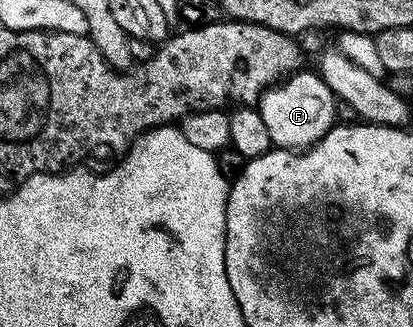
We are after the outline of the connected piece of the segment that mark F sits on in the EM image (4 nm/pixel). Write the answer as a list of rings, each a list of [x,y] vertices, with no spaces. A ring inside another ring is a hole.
[[[308,68],[270,86],[261,96],[259,111],[274,147],[304,151],[313,146],[338,121],[338,99],[317,72]]]

